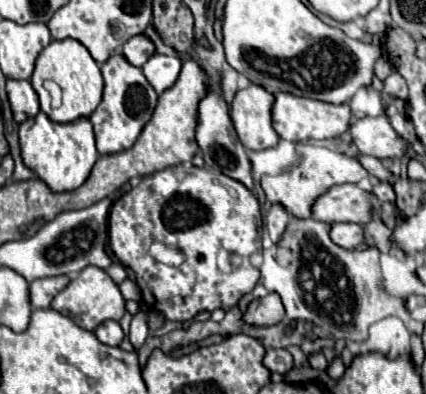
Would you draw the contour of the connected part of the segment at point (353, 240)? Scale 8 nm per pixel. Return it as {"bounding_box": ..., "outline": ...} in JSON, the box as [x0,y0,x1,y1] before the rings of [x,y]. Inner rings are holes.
{"bounding_box":[330,224,362,248],"outline":[[[334,224],[330,230],[330,236],[342,248],[358,248],[362,244],[362,226],[358,226],[358,224]]]}

